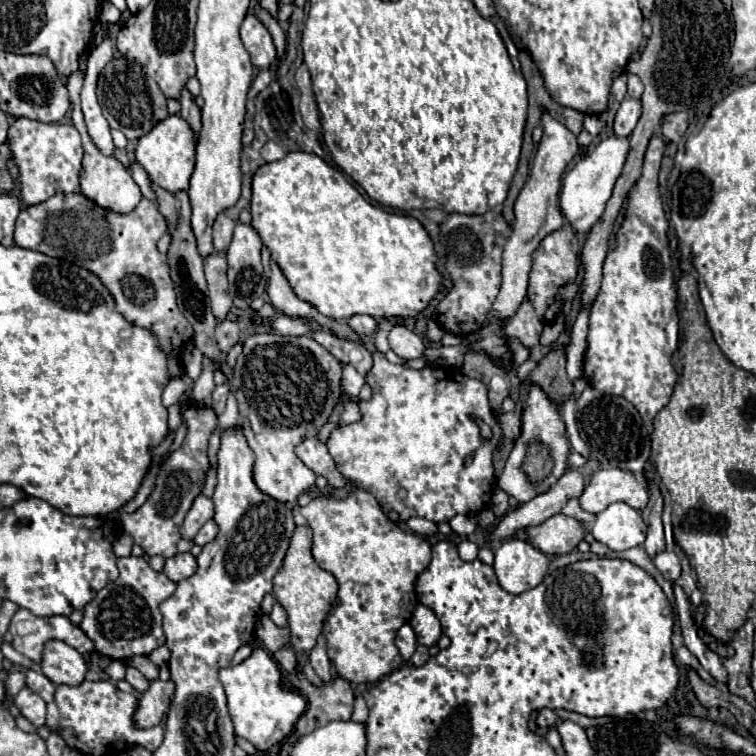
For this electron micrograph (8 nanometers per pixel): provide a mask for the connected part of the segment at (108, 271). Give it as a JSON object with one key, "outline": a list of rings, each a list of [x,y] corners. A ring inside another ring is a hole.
{"outline":[[[81,194],[51,196],[45,204],[21,208],[15,222],[15,244],[37,250],[47,256],[65,256],[83,268],[95,272],[115,298],[115,308],[135,326],[151,330],[169,356],[171,378],[181,374],[179,354],[193,336],[193,326],[177,306],[177,294],[169,278],[167,254],[157,250],[157,240],[167,224],[157,206],[143,198],[137,208],[125,216],[105,212]]]}

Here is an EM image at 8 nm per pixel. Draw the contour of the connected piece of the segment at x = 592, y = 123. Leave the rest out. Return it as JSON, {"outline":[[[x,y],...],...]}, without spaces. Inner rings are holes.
{"outline":[[[595,114],[585,115],[583,128],[592,136],[598,136],[603,129],[604,124],[599,120],[599,116]]]}

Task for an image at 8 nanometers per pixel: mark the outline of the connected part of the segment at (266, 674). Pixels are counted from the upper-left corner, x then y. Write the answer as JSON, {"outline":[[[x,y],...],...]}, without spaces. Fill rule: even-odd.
{"outline":[[[263,648],[253,650],[245,662],[237,666],[227,666],[219,672],[219,680],[227,694],[229,716],[235,724],[235,736],[249,740],[257,750],[269,750],[273,744],[281,742],[295,726],[297,718],[305,712],[305,698],[281,684],[281,670],[277,662]]]}

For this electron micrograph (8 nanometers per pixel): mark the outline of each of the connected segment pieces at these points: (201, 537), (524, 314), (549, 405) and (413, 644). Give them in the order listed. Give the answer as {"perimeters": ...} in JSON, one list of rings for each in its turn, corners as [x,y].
{"perimeters":[[[[209,520],[209,522],[205,522],[205,524],[201,526],[201,530],[197,532],[197,536],[195,536],[193,540],[195,540],[195,544],[205,546],[207,542],[211,542],[211,540],[217,536],[217,532],[219,532],[219,526],[217,526],[213,520]]],[[[527,296],[525,304],[521,304],[521,308],[517,310],[517,316],[513,318],[513,324],[509,324],[509,328],[505,328],[505,334],[521,340],[527,348],[535,348],[539,344],[539,336],[541,336],[543,328],[545,328],[545,324],[541,324],[541,320],[537,318],[533,300],[531,300],[531,296]]],[[[527,382],[525,408],[521,414],[521,436],[517,438],[515,448],[505,462],[505,468],[499,476],[499,486],[519,502],[529,502],[531,498],[547,492],[551,484],[555,484],[567,470],[569,440],[565,432],[567,430],[561,408],[547,396],[547,392],[539,384]]],[[[409,624],[401,626],[399,632],[397,632],[397,638],[395,638],[395,644],[403,656],[403,660],[409,660],[417,648],[417,638],[415,638],[415,632]]]]}

